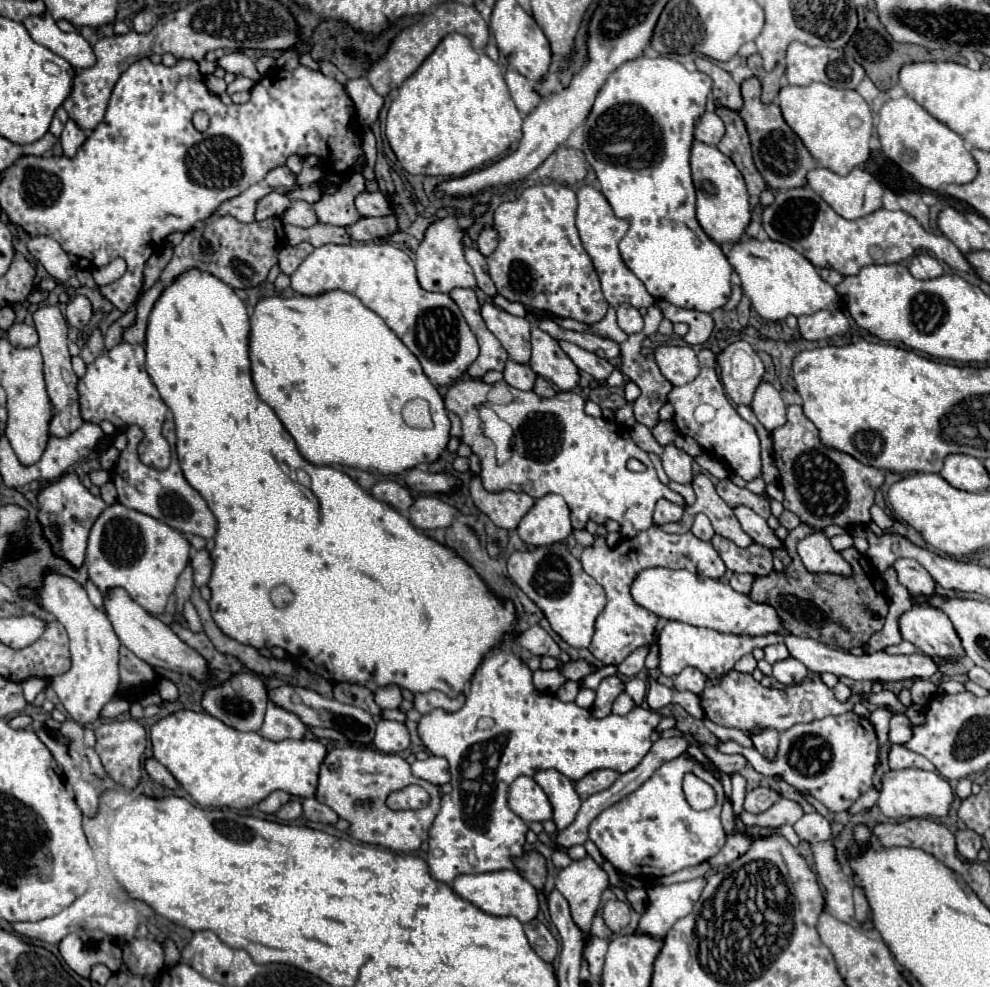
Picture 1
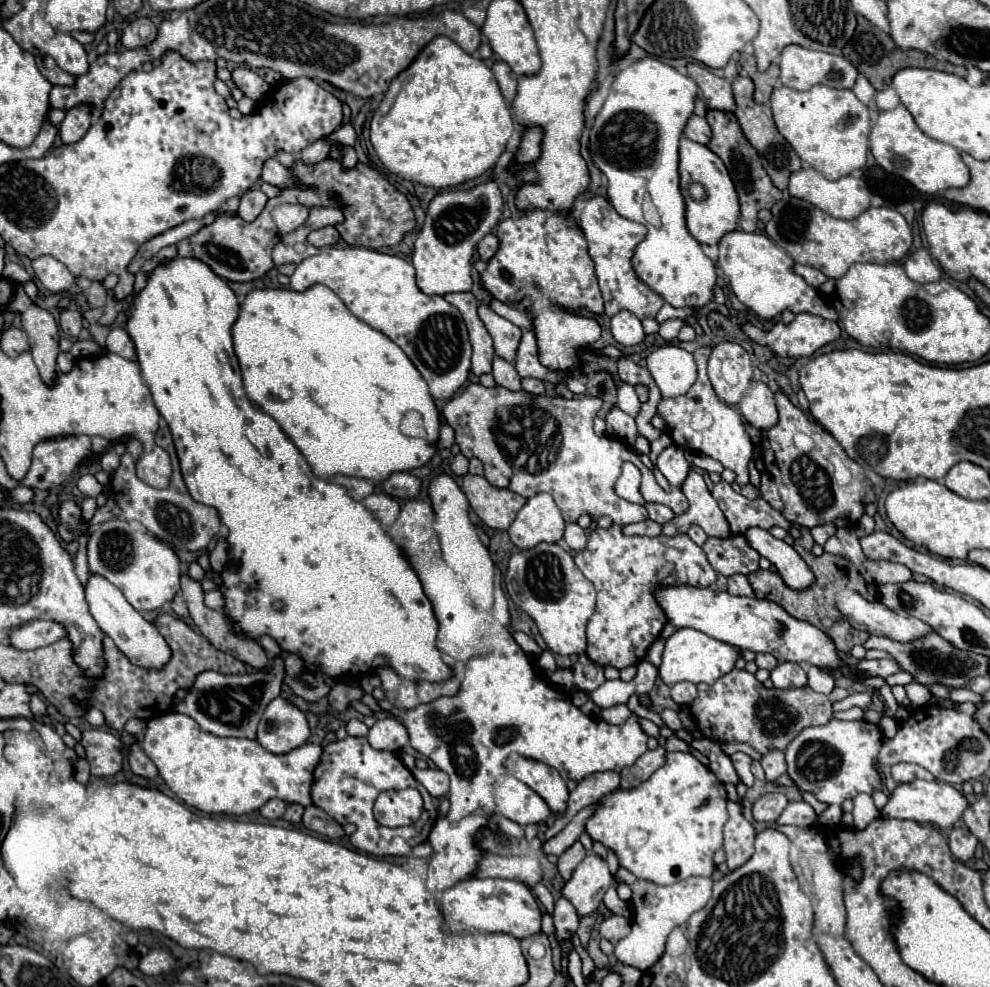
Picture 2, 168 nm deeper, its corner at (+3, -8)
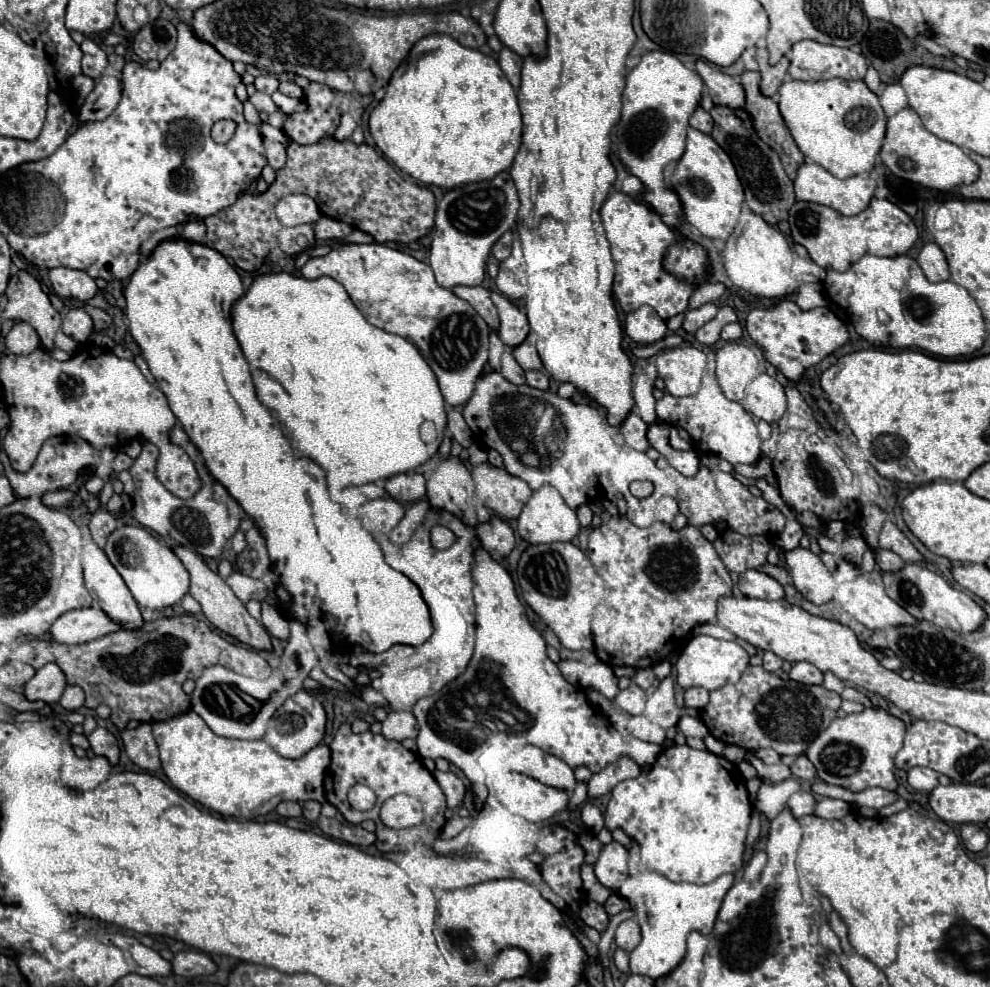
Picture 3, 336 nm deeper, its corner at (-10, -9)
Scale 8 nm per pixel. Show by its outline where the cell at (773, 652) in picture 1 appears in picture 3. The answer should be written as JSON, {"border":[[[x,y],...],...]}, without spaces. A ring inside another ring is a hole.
{"border":[[[765,651],[763,653],[763,667],[765,667],[765,671],[779,671],[781,665],[783,665],[783,659],[781,657],[777,657],[771,651]]]}

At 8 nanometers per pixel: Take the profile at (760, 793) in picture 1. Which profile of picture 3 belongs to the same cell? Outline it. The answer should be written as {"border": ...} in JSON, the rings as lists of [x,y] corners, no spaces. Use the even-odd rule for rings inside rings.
{"border":[[[797,791],[797,793],[791,795],[791,799],[789,799],[787,805],[789,805],[789,809],[793,811],[795,817],[803,817],[803,815],[813,813],[817,801],[815,801],[813,793],[809,793],[809,791]]]}

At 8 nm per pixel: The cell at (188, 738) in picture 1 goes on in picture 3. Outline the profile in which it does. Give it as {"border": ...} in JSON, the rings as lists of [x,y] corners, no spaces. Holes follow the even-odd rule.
{"border":[[[195,711],[153,723],[153,737],[159,747],[161,767],[171,785],[223,817],[253,819],[267,815],[281,801],[305,803],[315,799],[325,803],[323,777],[329,767],[327,745],[317,745],[299,759],[285,759],[265,741],[241,741],[215,735]]]}

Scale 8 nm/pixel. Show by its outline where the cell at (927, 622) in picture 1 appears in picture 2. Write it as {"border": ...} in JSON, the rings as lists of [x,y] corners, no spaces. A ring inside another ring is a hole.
{"border":[[[838,590],[836,604],[856,630],[868,634],[886,636],[896,642],[914,642],[932,632],[926,622],[906,612],[890,610],[882,602],[868,602],[854,590]]]}

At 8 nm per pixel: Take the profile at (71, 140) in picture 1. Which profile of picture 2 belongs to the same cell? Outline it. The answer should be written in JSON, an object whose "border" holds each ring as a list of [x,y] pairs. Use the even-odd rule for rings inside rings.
{"border":[[[76,106],[66,112],[66,118],[58,128],[58,134],[64,144],[74,144],[86,134],[86,130],[90,128],[90,114],[90,106]]]}

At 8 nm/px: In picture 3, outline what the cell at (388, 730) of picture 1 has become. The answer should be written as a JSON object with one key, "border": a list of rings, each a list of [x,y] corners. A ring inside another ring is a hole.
{"border":[[[389,711],[387,719],[383,721],[383,737],[393,741],[403,741],[407,737],[415,739],[419,733],[417,719],[411,711]]]}

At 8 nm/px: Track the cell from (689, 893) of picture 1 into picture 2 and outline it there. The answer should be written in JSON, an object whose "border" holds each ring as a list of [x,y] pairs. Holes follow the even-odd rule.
{"border":[[[686,878],[682,882],[670,884],[670,886],[658,886],[648,880],[636,880],[632,884],[632,930],[626,938],[622,938],[616,948],[614,956],[616,960],[636,966],[640,970],[648,970],[662,954],[664,954],[664,944],[668,934],[680,926],[686,924],[688,918],[702,910],[706,902],[712,896],[712,880],[710,878]]]}

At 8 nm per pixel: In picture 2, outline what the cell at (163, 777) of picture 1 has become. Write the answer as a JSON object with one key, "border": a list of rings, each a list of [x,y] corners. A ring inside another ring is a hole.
{"border":[[[134,744],[130,748],[128,762],[130,762],[130,768],[132,768],[134,774],[138,774],[146,780],[156,780],[158,778],[158,768],[154,766],[154,762],[144,754],[144,750],[138,744]]]}

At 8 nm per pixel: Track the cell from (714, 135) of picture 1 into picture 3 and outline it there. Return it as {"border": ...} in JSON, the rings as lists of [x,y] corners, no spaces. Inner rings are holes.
{"border":[[[697,107],[695,113],[689,117],[689,125],[695,127],[695,129],[699,129],[699,131],[703,131],[703,133],[711,133],[713,119],[711,119],[711,115],[707,111],[703,111],[701,107]]]}

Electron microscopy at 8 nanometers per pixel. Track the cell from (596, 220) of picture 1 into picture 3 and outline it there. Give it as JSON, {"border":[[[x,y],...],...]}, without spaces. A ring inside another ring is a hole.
{"border":[[[613,191],[603,203],[601,223],[605,227],[607,241],[611,243],[611,257],[615,263],[613,291],[621,309],[625,313],[631,313],[647,303],[665,321],[677,313],[683,313],[697,285],[681,281],[663,269],[665,251],[673,241],[683,237],[681,231],[671,229],[667,223],[663,223],[661,215],[655,213],[647,203],[621,191]]]}

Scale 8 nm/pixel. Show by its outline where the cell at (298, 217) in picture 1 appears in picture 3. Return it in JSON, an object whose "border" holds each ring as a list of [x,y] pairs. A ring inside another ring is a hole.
{"border":[[[301,193],[279,199],[279,203],[275,205],[275,215],[287,227],[315,223],[321,217],[317,203],[309,195],[301,195]]]}

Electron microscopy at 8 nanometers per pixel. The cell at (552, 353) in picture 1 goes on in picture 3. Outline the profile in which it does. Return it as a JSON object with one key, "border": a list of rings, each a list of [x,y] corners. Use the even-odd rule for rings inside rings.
{"border":[[[529,333],[527,335],[527,339],[521,343],[521,345],[517,345],[517,347],[513,347],[513,355],[515,355],[515,359],[517,359],[517,363],[525,369],[525,371],[529,371],[529,369],[541,369],[543,365],[541,365],[541,359],[539,359],[539,355],[537,355],[537,349],[535,349],[535,333]]]}

